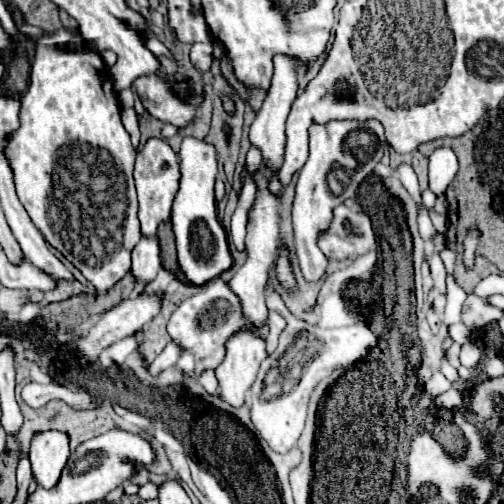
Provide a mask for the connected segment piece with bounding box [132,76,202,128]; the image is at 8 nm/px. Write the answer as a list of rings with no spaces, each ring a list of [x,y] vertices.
[[[140,76],[132,82],[132,90],[140,96],[144,110],[152,118],[156,118],[160,122],[168,122],[176,128],[188,126],[194,120],[196,110],[202,102],[200,92],[196,92],[186,102],[172,96],[170,86],[160,76]]]

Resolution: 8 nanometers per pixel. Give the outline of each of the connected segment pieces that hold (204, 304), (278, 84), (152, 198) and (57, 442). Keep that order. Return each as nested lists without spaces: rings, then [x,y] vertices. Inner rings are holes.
[[[214,278],[208,284],[202,286],[202,292],[184,300],[172,314],[170,322],[166,324],[168,336],[170,340],[182,350],[182,352],[190,352],[196,360],[194,370],[192,372],[184,372],[186,376],[200,376],[204,370],[216,370],[220,360],[224,360],[224,344],[228,342],[228,336],[234,336],[236,332],[240,332],[240,328],[252,328],[252,332],[256,332],[256,336],[260,336],[262,340],[266,340],[268,336],[268,322],[260,324],[260,328],[256,328],[254,324],[248,324],[248,320],[244,320],[244,312],[240,312],[240,300],[238,296],[232,292],[232,288],[228,288],[228,282],[222,278]]]
[[[274,56],[274,78],[272,78],[272,86],[268,90],[268,96],[262,104],[262,108],[256,114],[256,120],[250,126],[250,144],[256,146],[262,154],[262,164],[264,160],[268,160],[268,164],[272,164],[272,168],[276,168],[276,164],[280,164],[280,156],[284,156],[284,124],[292,106],[292,100],[296,98],[296,80],[298,80],[298,62],[294,58],[288,56]]]
[[[148,138],[144,148],[136,152],[134,184],[138,190],[138,220],[142,236],[156,236],[158,226],[170,220],[170,206],[178,190],[178,178],[180,178],[178,168],[180,168],[178,156],[164,138]]]
[[[42,432],[32,440],[30,448],[30,464],[32,476],[36,478],[38,486],[54,488],[60,480],[64,460],[68,460],[70,448],[68,438],[62,432]]]

